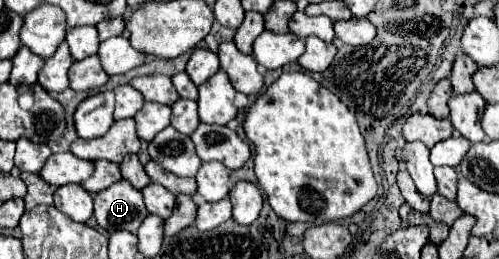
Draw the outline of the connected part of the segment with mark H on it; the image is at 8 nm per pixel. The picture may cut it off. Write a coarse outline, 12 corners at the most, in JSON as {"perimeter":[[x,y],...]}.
{"perimeter":[[117,181],[95,193],[93,217],[109,233],[137,233],[141,191]]}

